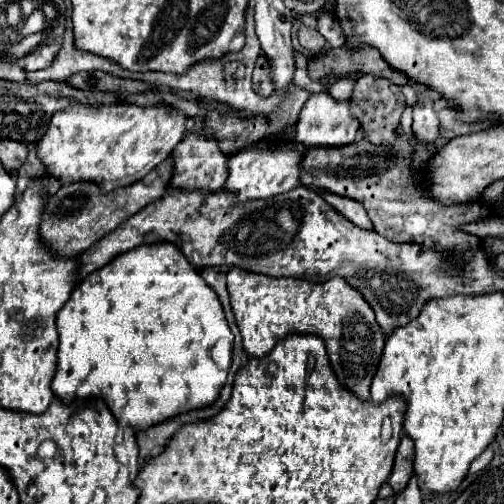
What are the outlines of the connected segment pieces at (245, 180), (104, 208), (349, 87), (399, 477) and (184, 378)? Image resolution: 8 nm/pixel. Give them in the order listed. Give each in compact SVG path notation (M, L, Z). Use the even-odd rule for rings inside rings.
M285 142L277 146L267 148L243 148L241 152L233 154L229 160L229 178L225 182L225 190L237 192L237 198L241 202L253 200L253 198L269 198L283 192L289 192L291 188L301 184L301 152L307 148L301 146L301 150L295 146L297 142Z
M169 156L157 168L153 168L145 178L129 186L115 188L111 192L103 192L103 186L93 180L65 184L47 202L47 208L43 212L43 222L41 222L41 236L53 246L57 254L77 256L79 252L85 252L89 246L101 240L105 234L113 232L113 228L123 224L129 216L137 214L143 206L161 198L169 188L173 170L175 170L175 164L173 164L173 158Z
M342 78L332 84L328 91L336 100L347 100L352 95L355 83L356 80L354 78Z
M403 434L401 438L401 444L397 448L397 456L395 456L395 464L393 464L393 472L389 476L389 484L395 492L401 492L409 478L413 476L413 456L415 456L415 448L413 448L413 440Z
M161 242L161 244L145 244L141 248L133 248L129 252L123 252L121 256L113 258L109 264L105 264L103 268L87 274L71 292L69 300L63 304L63 308L57 312L57 332L59 332L59 348L57 348L57 372L53 376L51 388L55 392L55 396L59 396L65 402L73 402L77 398L103 398L105 404L109 406L109 410L113 412L115 420L121 426L131 426L133 430L145 430L153 424L159 424L175 414L187 412L191 408L203 408L213 404L213 400L219 396L221 386L225 384L227 378L227 370L221 370L213 356L211 356L211 348L215 346L217 340L227 338L233 340L233 334L229 330L225 312L221 308L221 302L217 300L217 294L205 284L205 280L201 280L201 274L197 268L193 268L193 264L189 264L189 260L185 260L185 256L181 256L181 250L177 250L175 244L169 242Z

